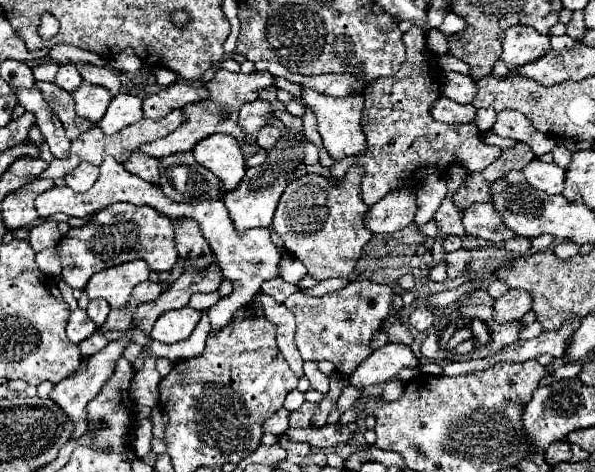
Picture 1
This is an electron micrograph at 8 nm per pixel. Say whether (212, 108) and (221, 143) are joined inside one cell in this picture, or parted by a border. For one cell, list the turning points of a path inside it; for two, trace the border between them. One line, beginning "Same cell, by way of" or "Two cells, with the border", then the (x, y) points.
Two cells, with the border (192, 151), (195, 145), (199, 144), (199, 141), (215, 133), (228, 133), (241, 141)

